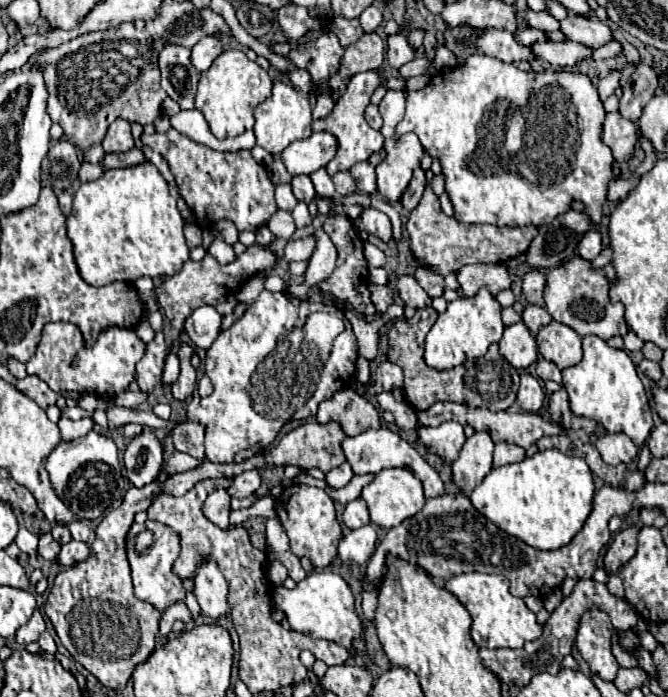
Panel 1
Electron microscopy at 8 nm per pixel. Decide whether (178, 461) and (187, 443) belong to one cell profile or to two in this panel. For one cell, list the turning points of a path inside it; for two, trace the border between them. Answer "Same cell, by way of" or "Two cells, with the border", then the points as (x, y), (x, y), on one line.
Two cells, with the border (176, 451), (187, 453), (188, 455), (194, 457), (194, 459), (197, 459), (198, 461), (202, 462)

